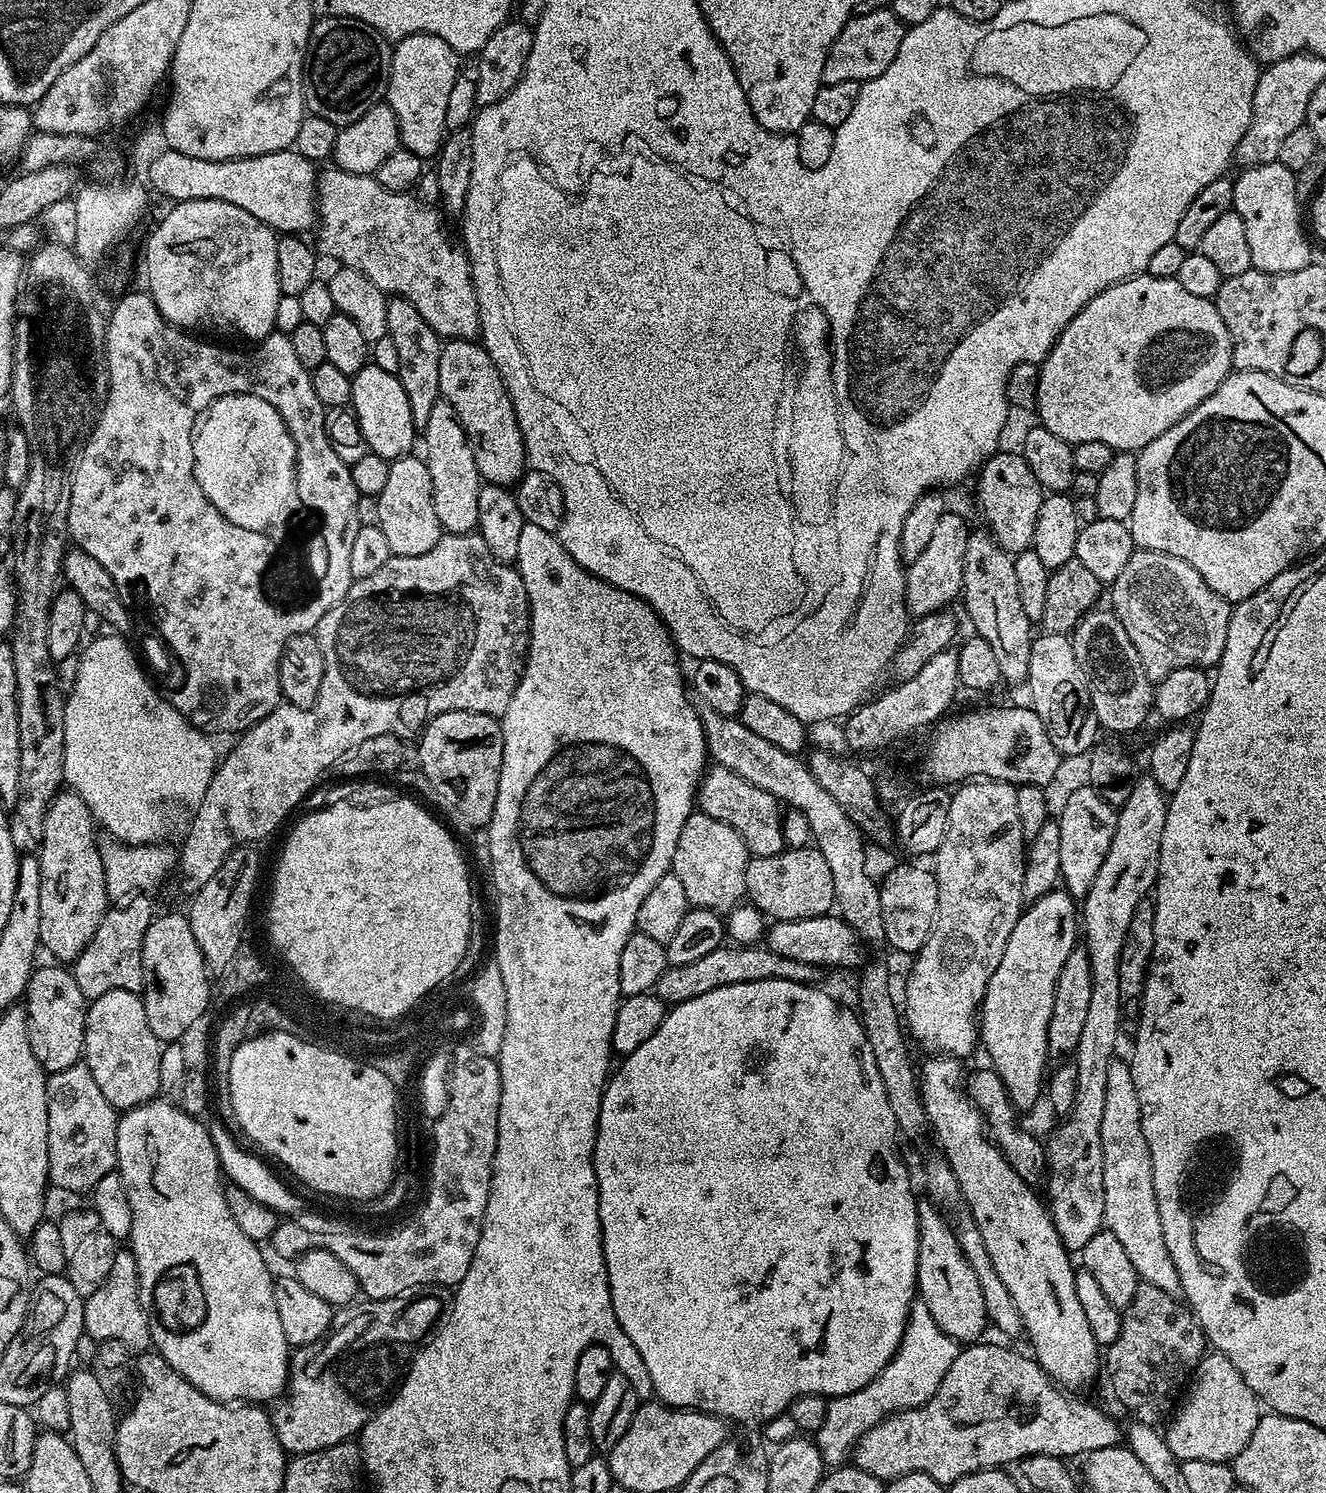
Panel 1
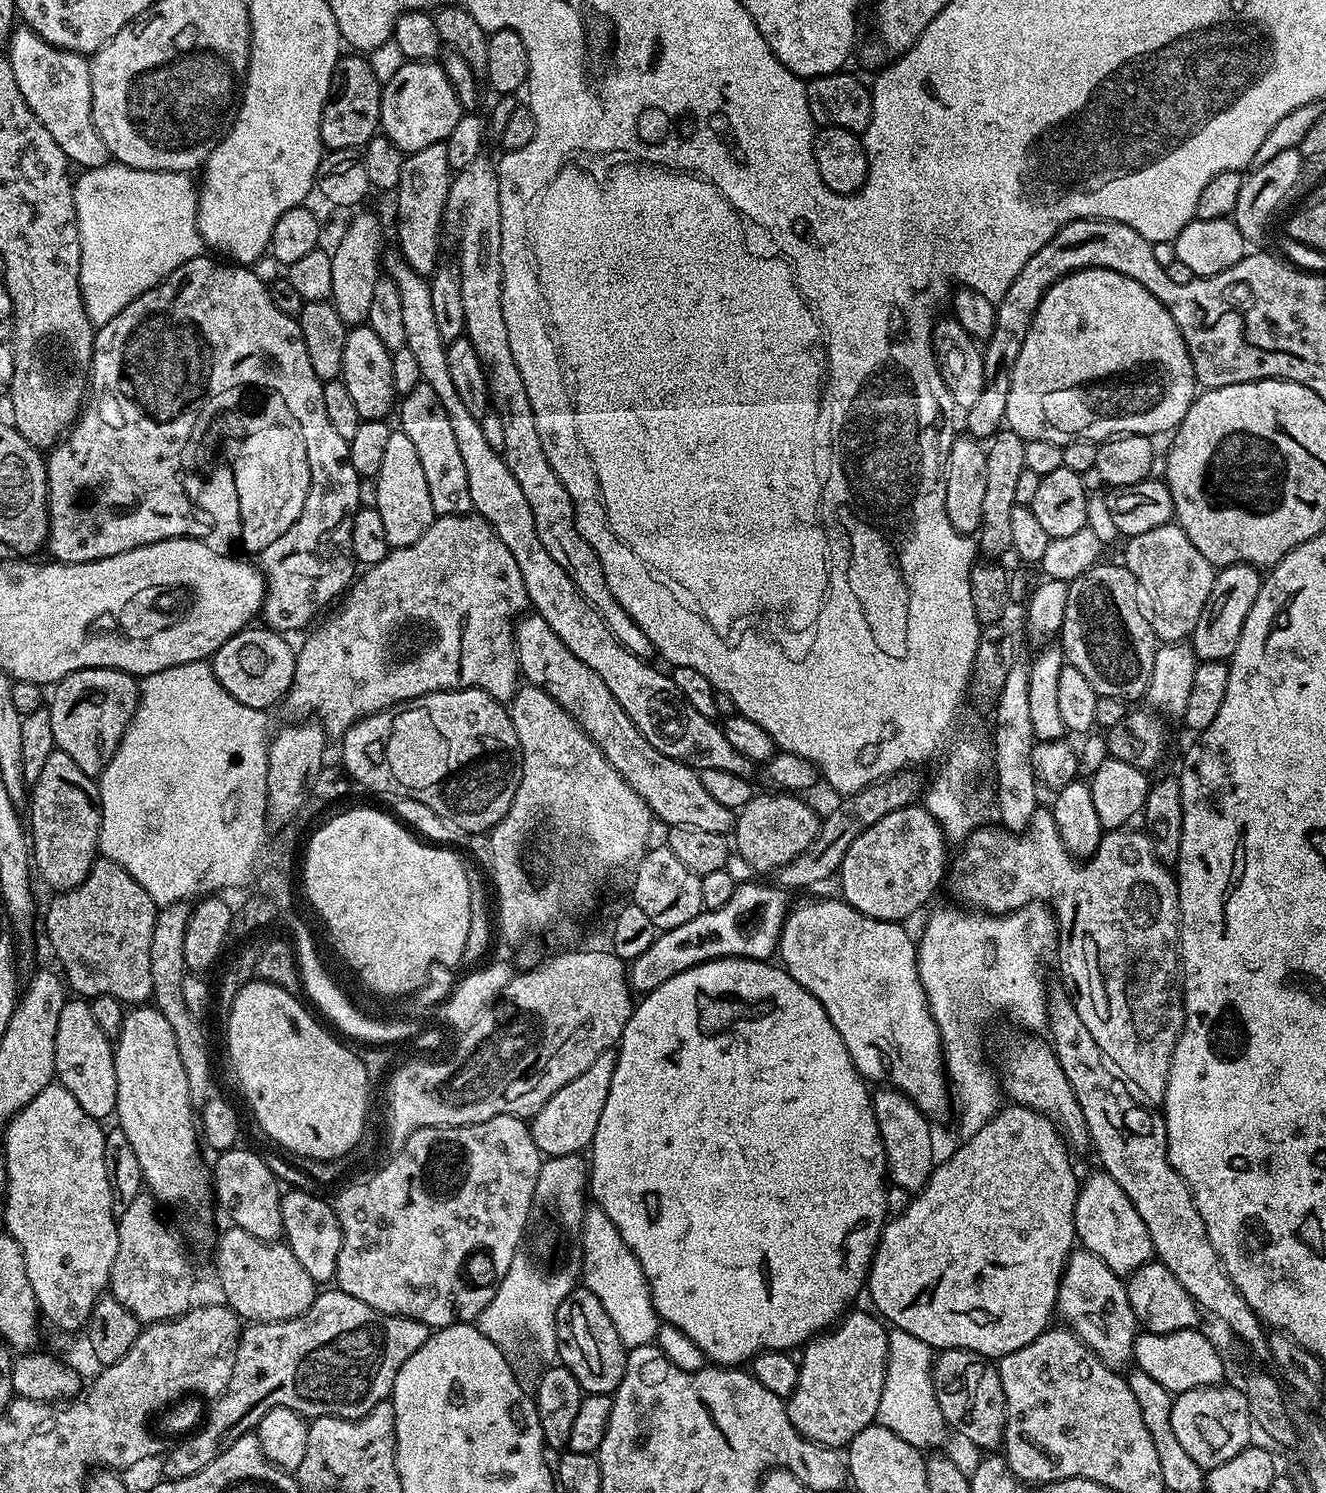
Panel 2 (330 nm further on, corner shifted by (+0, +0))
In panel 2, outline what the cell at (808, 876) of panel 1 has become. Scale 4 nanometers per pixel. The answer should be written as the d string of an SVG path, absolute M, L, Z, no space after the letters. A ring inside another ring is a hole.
M796 794L756 796L741 806L734 816L734 852L756 872L775 874L786 862L794 862L820 829L821 817ZM736 836L736 840L735 840Z

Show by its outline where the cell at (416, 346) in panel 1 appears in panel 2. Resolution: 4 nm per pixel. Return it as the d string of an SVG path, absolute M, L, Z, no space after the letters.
M421 383L410 390L410 394L402 397L398 404L398 416L400 412L399 431L414 442L414 447L418 453L418 458L422 461L422 471L426 474L426 486L430 486L430 506L434 506L437 516L466 516L473 511L470 502L470 486L466 482L466 465L462 463L462 454L458 450L458 441L454 438L454 430L450 426L450 414L446 414L446 409L442 407L442 402L438 402L438 394L430 390L430 386Z

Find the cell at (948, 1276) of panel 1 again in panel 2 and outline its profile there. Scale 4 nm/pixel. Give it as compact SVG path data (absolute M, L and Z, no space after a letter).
M880 1086L877 1089L872 1092L872 1105L874 1118L878 1122L878 1134L884 1139L884 1157L888 1163L887 1179L893 1185L915 1194L926 1186L934 1167L929 1117L918 1110L916 1103L897 1088Z

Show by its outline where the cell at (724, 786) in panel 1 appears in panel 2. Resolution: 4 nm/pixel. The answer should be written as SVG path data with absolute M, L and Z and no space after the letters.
M525 614L517 619L514 631L516 634L516 661L520 663L521 677L531 687L544 688L546 694L550 698L554 698L554 702L558 702L558 706L562 706L576 719L581 730L598 745L606 759L614 766L614 770L618 770L618 774L622 774L622 778L626 778L628 785L644 799L646 806L650 806L653 817L659 823L661 820L664 826L698 826L698 830L725 834L733 831L733 809L728 809L700 781L702 776L697 769L662 754L654 746L650 746L650 742L646 742L646 738L640 733L638 726L634 726L634 722L630 722L630 714L626 714L626 710L622 710L622 706L618 706L618 698L614 698L614 694L610 694L606 682L602 682L601 676L594 674L594 670L590 670L590 666L586 666L586 662L574 658L574 654L570 654L570 650L566 650L562 638L558 638L558 634L554 634L554 630L550 630L546 618L535 614Z

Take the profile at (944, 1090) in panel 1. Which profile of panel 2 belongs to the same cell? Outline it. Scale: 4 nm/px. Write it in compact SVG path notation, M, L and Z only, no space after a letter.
M842 898L812 900L789 911L784 920L778 949L779 963L826 1010L834 1030L842 1034L846 1050L865 1081L880 1080L881 1085L897 1088L922 1110L924 1115L935 1118L950 1102L950 1081L944 1067L944 1043L932 1017L928 999L916 965L914 936L895 920L870 918L854 910Z

